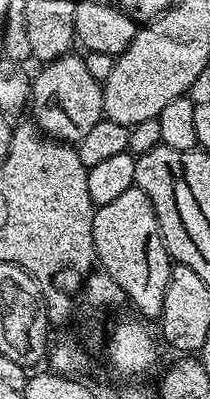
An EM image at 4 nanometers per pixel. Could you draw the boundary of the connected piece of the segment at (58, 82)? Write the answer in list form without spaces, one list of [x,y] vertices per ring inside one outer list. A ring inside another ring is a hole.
[[[77,52],[64,54],[54,62],[44,63],[41,71],[33,78],[33,97],[31,99],[32,121],[42,135],[58,142],[76,144],[87,136],[90,128],[95,128],[104,115],[102,83],[91,76],[84,57]]]

